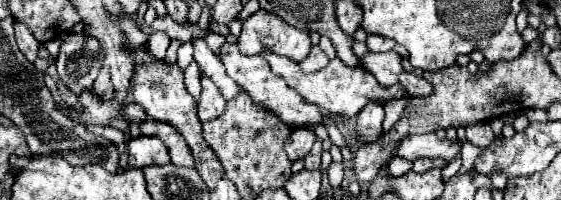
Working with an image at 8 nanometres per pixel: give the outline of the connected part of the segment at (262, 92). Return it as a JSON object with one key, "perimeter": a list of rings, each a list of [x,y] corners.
{"perimeter":[[[224,43],[224,47],[222,47],[222,63],[226,67],[226,73],[240,87],[244,87],[256,103],[260,103],[260,105],[268,107],[270,111],[274,111],[290,127],[294,127],[294,125],[322,125],[322,113],[320,113],[320,109],[314,107],[314,105],[310,105],[310,103],[306,103],[306,101],[302,101],[302,97],[294,89],[290,89],[286,85],[286,81],[282,81],[282,77],[278,77],[278,75],[274,75],[270,71],[270,65],[268,65],[268,61],[264,57],[260,57],[260,55],[246,57],[246,55],[242,55],[238,51],[236,45]]]}

